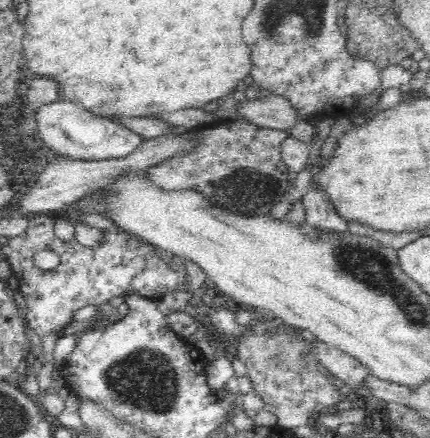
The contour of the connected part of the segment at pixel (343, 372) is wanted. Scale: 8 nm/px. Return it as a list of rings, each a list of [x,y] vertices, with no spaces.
[[[314,342],[314,347],[316,347],[318,358],[322,359],[323,365],[334,377],[342,379],[349,387],[355,387],[372,375],[368,365],[341,351],[338,347],[325,342]]]

